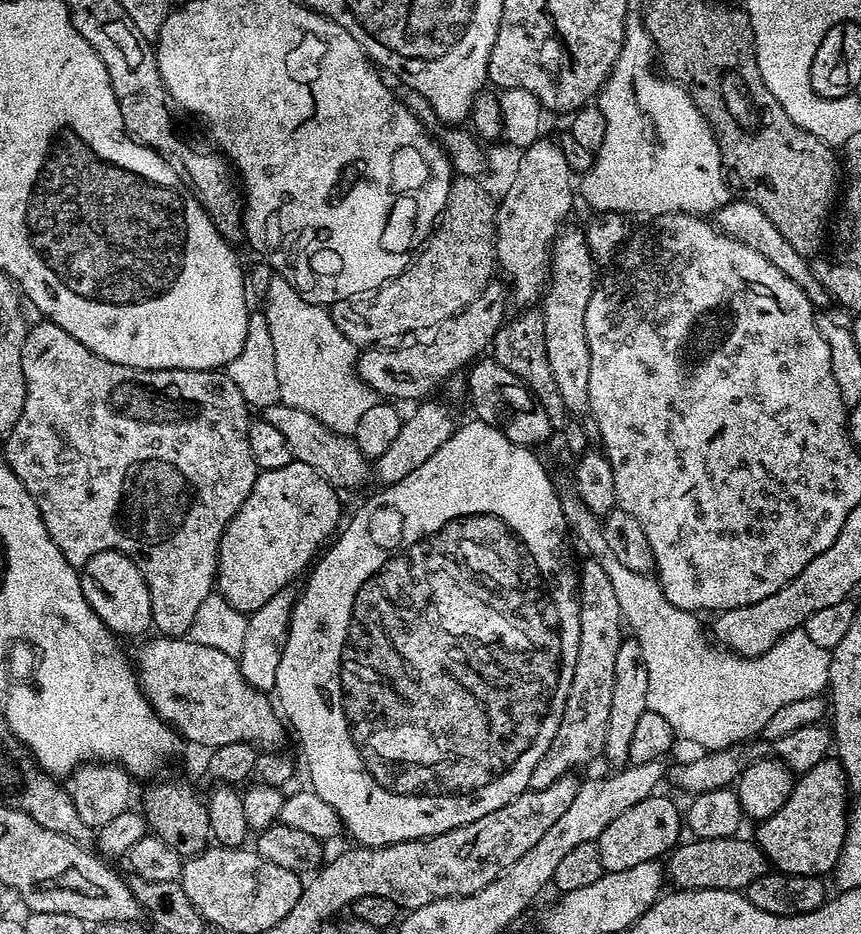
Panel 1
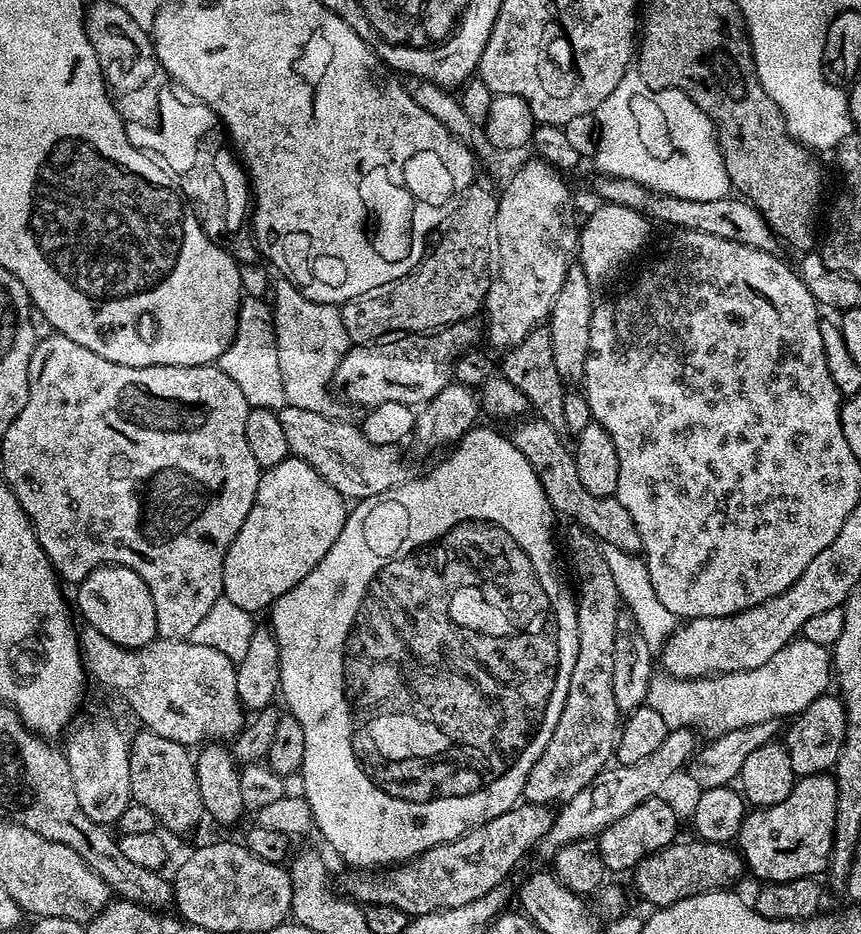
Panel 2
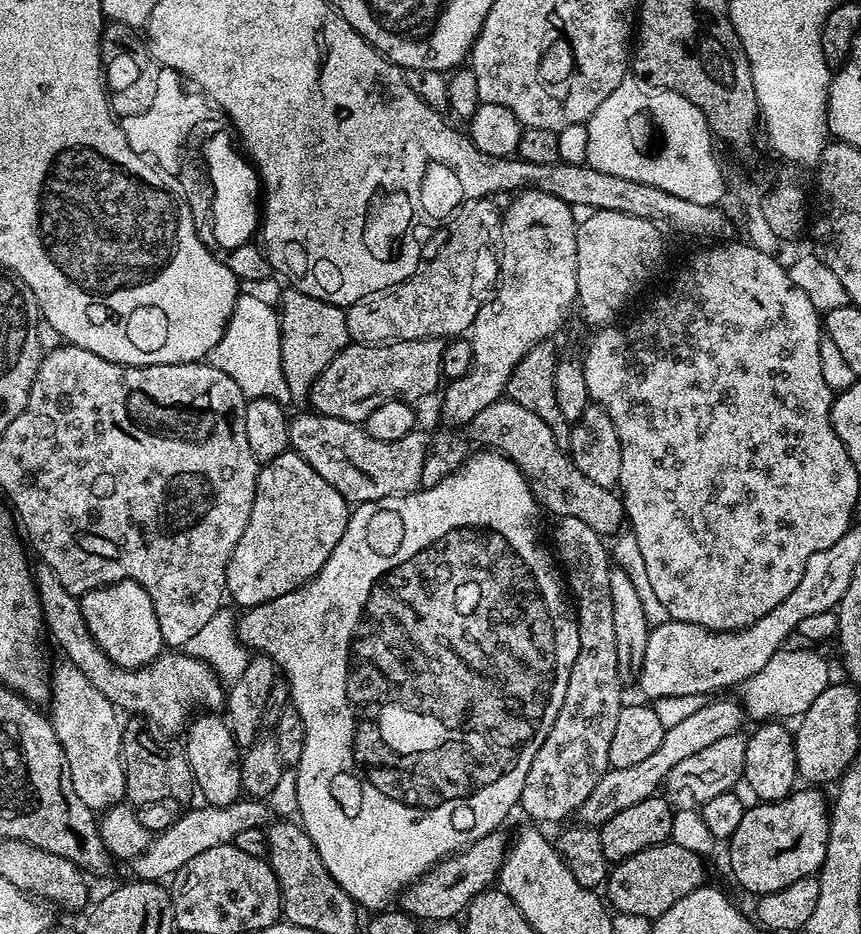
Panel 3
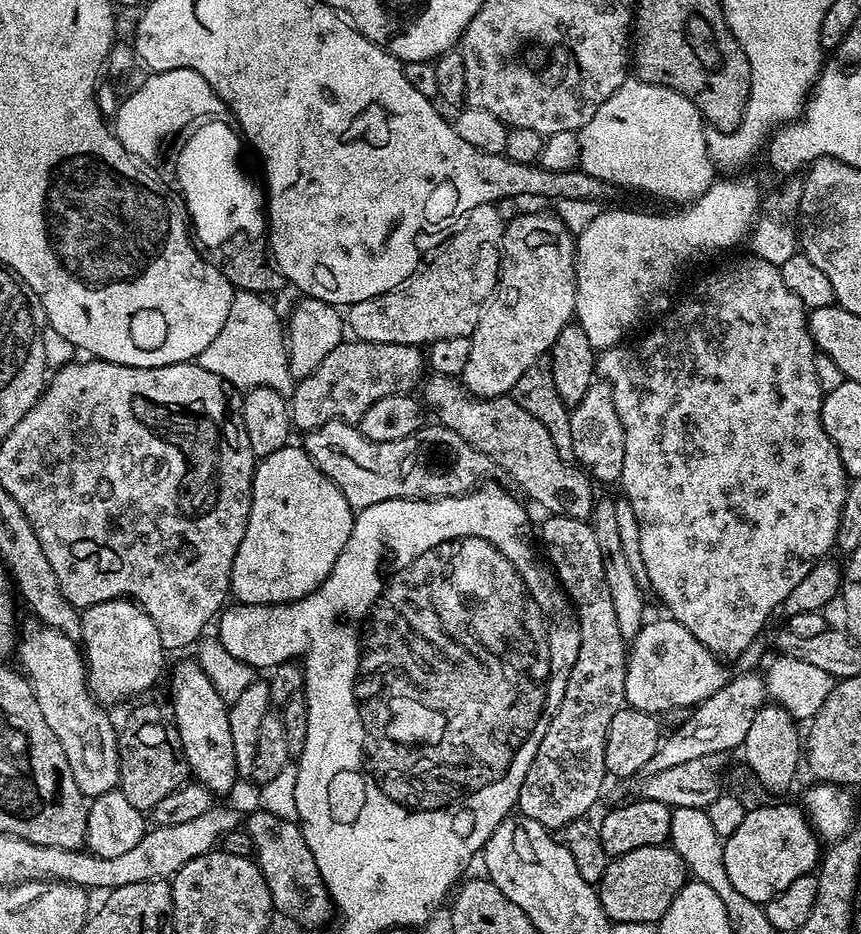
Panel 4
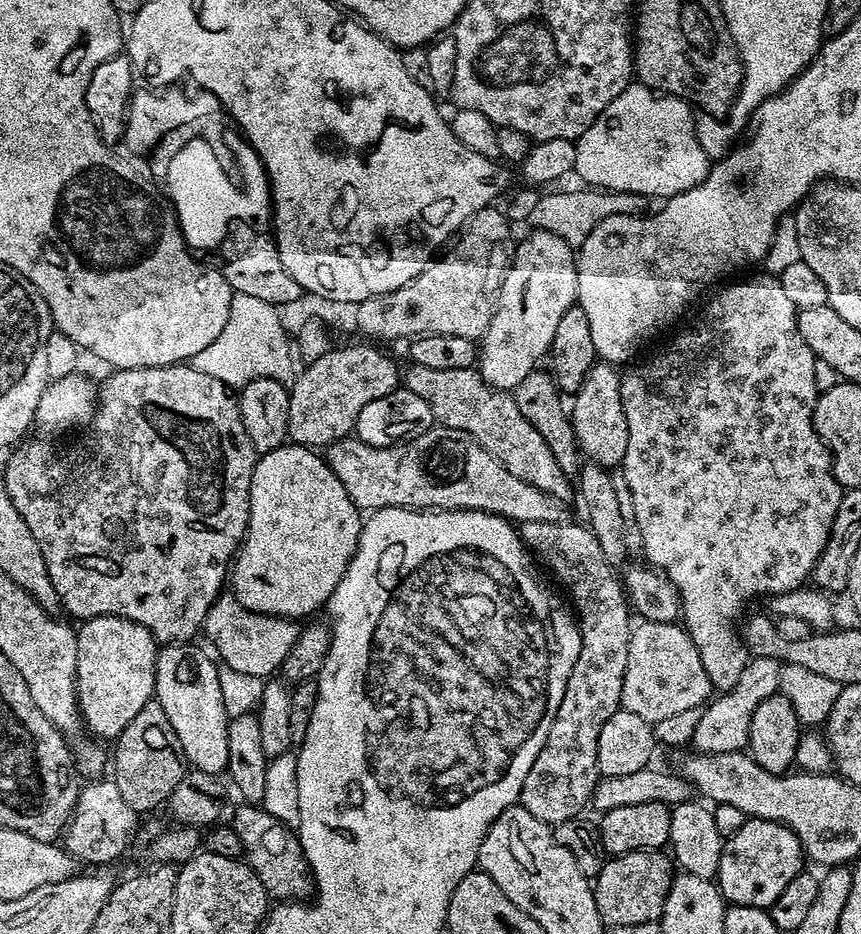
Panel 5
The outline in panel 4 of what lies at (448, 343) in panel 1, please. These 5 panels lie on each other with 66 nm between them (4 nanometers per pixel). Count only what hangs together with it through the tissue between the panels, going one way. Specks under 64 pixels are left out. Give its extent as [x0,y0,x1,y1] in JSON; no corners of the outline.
[290,338,426,433]

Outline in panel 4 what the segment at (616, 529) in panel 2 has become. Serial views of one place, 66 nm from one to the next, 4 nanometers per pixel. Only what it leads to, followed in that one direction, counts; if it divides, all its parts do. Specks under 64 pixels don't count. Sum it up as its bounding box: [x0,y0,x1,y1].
[422,375,594,521]

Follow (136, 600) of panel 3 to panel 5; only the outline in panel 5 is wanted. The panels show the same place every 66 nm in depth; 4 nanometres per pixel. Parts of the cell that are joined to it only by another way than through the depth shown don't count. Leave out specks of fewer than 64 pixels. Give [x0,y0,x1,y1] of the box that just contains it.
[76,616,158,742]

